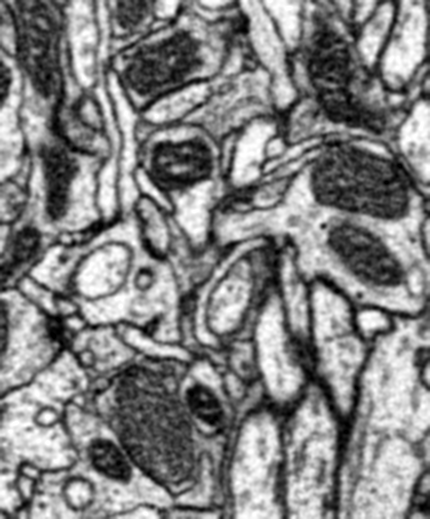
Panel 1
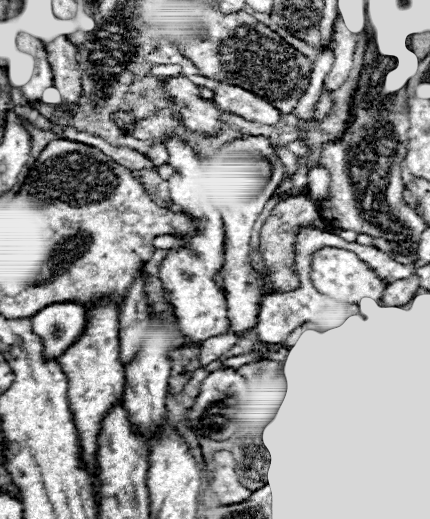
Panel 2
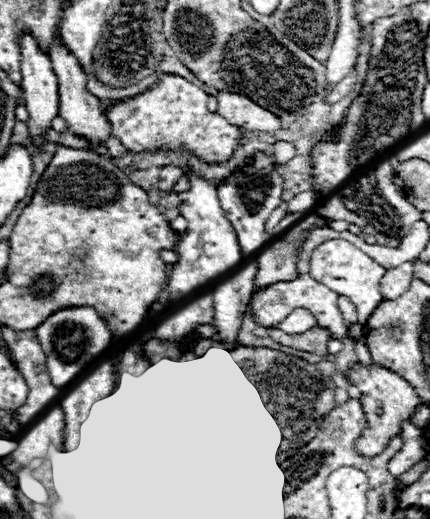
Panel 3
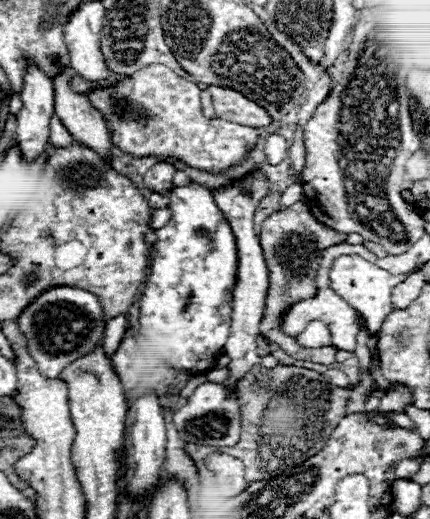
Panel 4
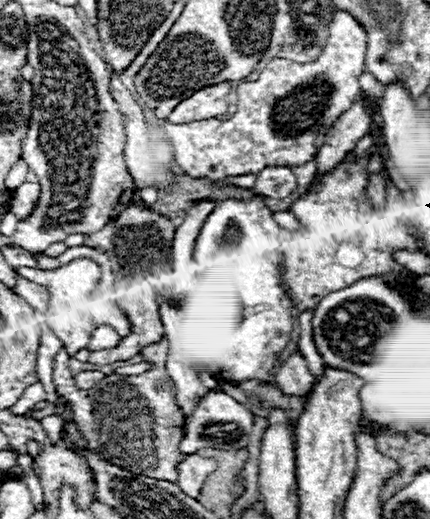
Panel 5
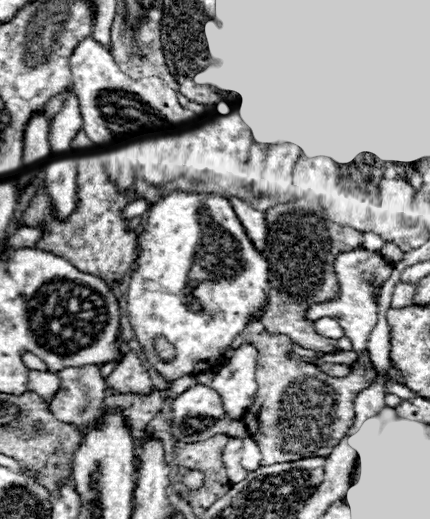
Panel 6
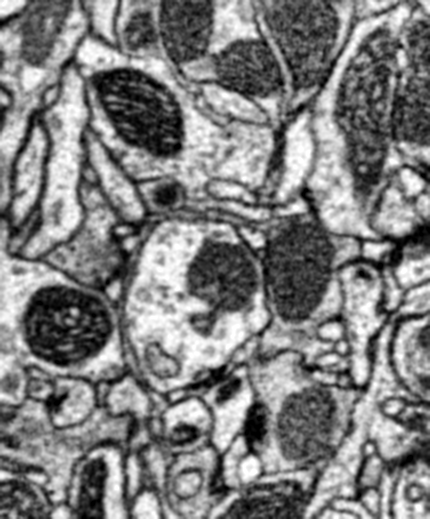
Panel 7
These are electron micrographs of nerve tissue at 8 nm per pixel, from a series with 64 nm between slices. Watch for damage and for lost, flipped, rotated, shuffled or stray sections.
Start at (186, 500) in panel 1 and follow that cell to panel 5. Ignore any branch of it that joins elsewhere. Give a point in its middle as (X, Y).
(193, 471)

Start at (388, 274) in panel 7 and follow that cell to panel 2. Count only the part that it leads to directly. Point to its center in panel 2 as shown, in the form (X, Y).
(401, 291)

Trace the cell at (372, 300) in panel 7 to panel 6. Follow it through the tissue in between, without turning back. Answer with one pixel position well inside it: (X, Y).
(357, 311)

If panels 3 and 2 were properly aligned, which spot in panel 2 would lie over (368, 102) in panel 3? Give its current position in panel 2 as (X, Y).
(356, 88)

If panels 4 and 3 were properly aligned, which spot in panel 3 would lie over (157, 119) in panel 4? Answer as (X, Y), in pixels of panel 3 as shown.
(164, 127)

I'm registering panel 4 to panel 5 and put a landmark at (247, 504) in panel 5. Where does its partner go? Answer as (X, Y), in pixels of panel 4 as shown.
(176, 501)

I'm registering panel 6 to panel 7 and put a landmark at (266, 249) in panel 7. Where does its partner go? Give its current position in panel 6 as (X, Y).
(267, 234)

